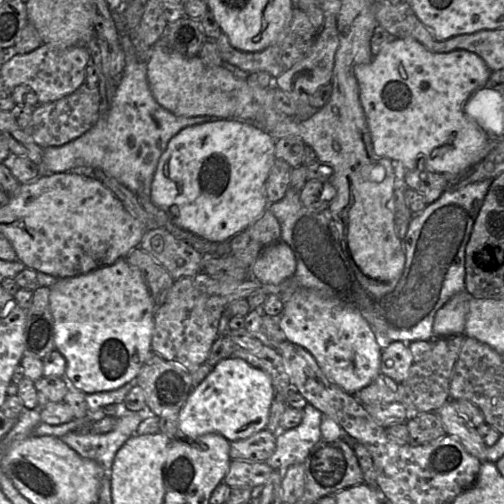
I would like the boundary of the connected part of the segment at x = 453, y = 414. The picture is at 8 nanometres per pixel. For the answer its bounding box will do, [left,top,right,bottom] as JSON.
[436,400,487,462]

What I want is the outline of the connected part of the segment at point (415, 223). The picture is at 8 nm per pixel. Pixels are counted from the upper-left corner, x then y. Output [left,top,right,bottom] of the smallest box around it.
[268,180,492,345]

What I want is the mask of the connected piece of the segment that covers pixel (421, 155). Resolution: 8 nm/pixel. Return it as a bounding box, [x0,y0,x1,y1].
[354,38,492,177]

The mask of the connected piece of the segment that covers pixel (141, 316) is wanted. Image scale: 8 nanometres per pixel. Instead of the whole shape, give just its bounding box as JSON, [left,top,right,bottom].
[50,258,155,393]

